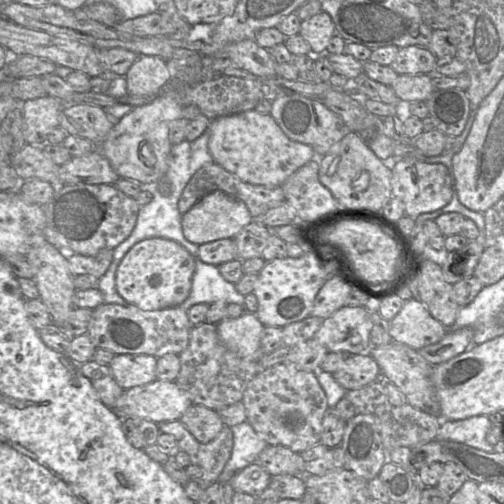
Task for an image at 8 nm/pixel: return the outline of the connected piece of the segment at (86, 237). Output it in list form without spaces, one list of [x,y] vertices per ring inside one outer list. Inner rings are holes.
[[[65,184],[44,205],[45,239],[60,251],[95,257],[101,250],[114,249],[133,231],[139,213],[137,201],[114,184]]]

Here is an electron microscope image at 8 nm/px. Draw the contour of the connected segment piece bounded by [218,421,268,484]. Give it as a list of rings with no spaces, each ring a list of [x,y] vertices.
[[[248,421],[231,427],[233,433],[233,450],[229,461],[218,481],[221,484],[229,483],[240,470],[255,463],[259,454],[267,447]]]

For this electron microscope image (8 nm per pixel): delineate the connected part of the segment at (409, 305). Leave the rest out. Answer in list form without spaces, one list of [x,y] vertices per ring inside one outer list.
[[[416,299],[404,301],[403,307],[389,325],[393,341],[415,350],[441,341],[447,333],[447,328]]]

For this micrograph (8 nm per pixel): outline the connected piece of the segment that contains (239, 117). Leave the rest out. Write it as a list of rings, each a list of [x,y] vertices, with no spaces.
[[[255,109],[211,120],[208,130],[210,131],[208,149],[214,162],[249,184],[265,187],[282,186],[299,168],[317,159],[316,153],[309,145],[291,140],[270,114],[261,114]]]

